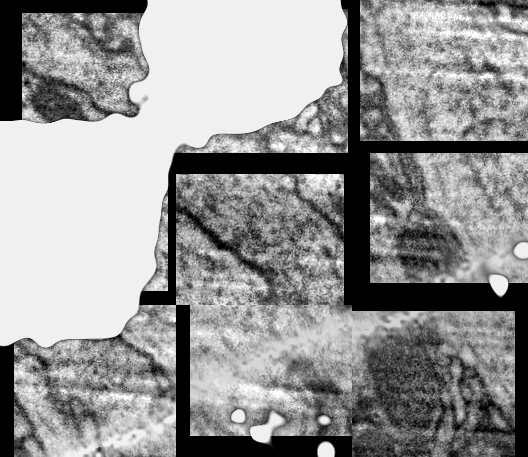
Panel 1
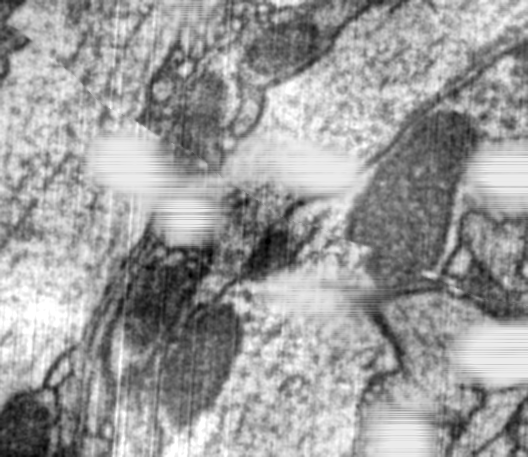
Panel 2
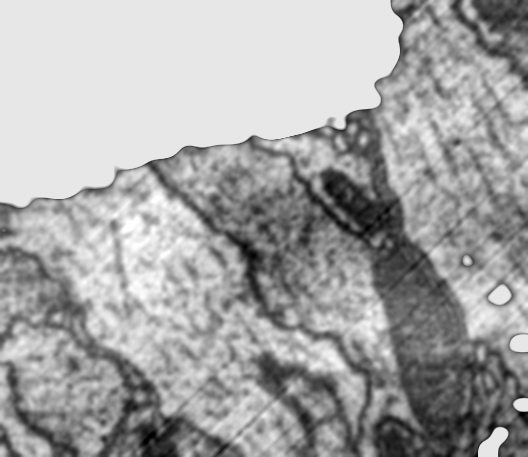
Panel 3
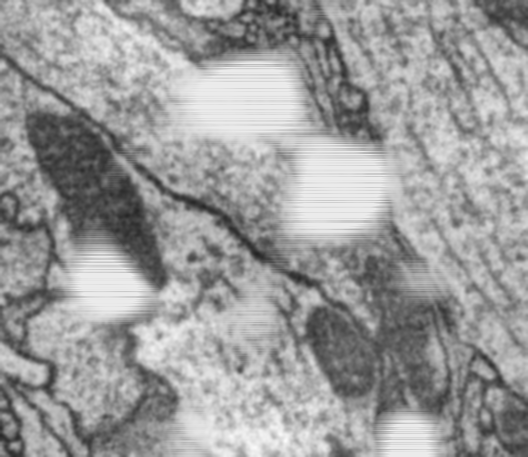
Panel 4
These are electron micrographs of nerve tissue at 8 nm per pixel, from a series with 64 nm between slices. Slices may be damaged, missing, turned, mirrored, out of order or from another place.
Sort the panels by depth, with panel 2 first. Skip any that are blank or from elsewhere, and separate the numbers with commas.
2, 4, 1, 3

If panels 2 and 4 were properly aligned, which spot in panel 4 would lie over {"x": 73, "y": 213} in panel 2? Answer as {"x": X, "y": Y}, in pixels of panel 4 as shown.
{"x": 468, "y": 206}

